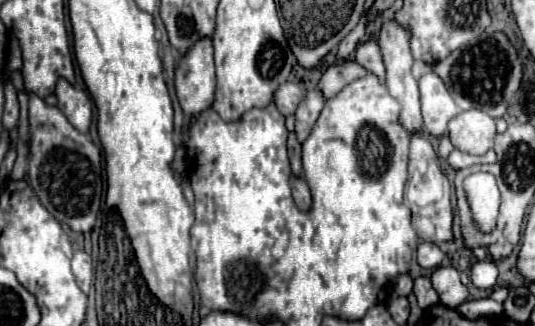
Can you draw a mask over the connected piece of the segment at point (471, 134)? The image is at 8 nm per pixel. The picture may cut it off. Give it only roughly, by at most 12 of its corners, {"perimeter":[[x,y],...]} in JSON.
{"perimeter":[[479,109],[449,121],[451,143],[463,153],[487,153],[495,119]]}

